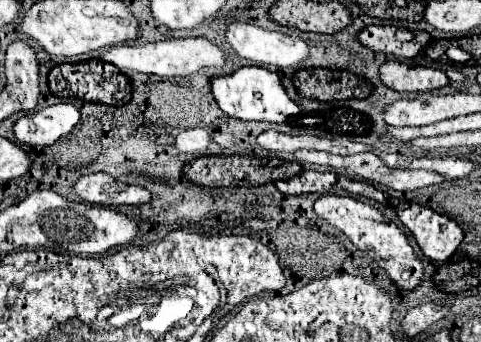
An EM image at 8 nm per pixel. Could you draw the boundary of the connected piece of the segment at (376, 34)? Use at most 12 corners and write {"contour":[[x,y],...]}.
{"contour":[[365,27],[357,41],[377,53],[415,57],[429,33],[397,39],[397,27]]}

